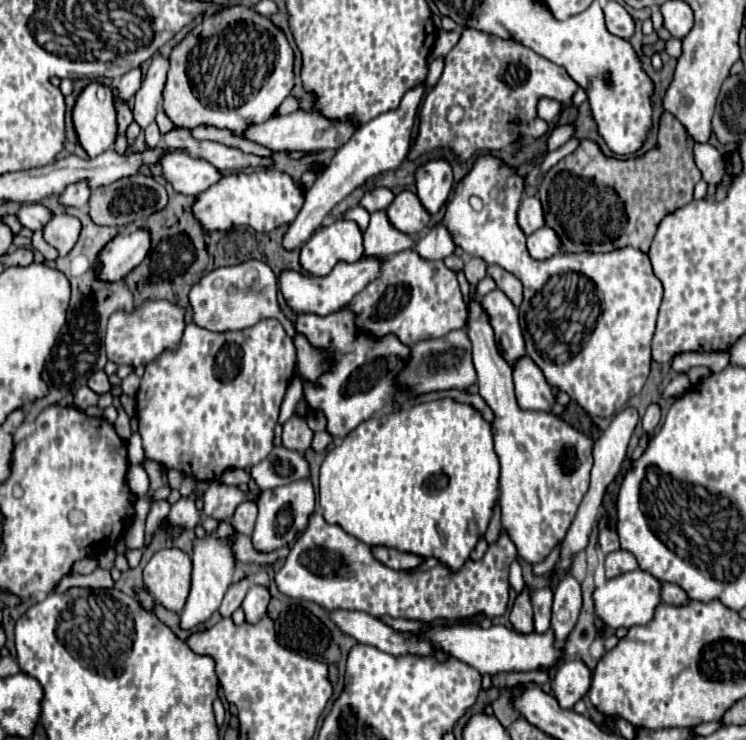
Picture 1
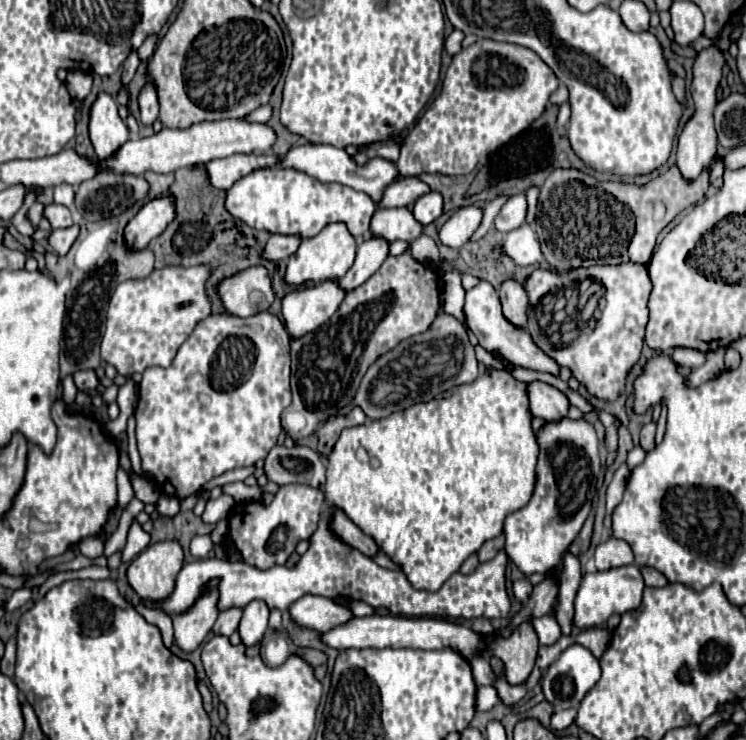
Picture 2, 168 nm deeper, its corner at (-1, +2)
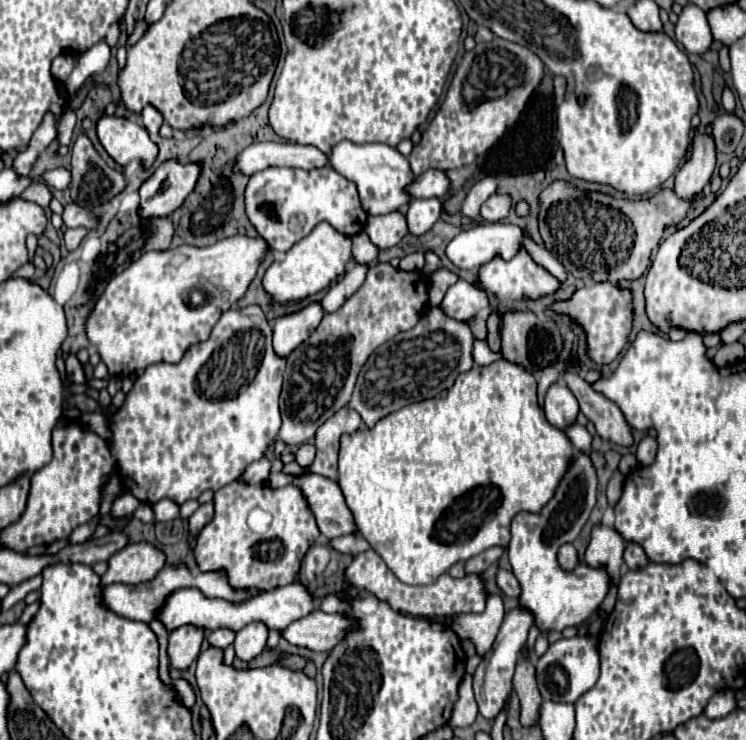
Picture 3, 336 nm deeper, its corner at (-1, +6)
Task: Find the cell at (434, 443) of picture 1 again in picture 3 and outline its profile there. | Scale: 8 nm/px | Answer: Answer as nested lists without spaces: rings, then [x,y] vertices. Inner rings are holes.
[[[506,359],[494,361],[490,365],[474,365],[468,373],[460,373],[456,377],[456,383],[452,385],[450,393],[444,399],[428,399],[414,405],[406,405],[400,411],[390,413],[388,417],[382,417],[372,429],[362,427],[356,433],[344,433],[340,437],[340,453],[338,453],[338,485],[342,487],[342,493],[346,497],[346,505],[354,513],[356,525],[360,535],[372,545],[372,549],[384,559],[388,569],[408,585],[430,585],[440,575],[444,575],[454,563],[468,561],[470,557],[482,553],[488,547],[502,545],[506,547],[510,541],[510,519],[520,511],[538,511],[550,497],[554,495],[554,489],[566,471],[566,465],[574,453],[572,443],[564,435],[564,431],[552,427],[542,409],[538,407],[536,399],[536,379],[532,373],[528,373],[524,367],[514,365]]]

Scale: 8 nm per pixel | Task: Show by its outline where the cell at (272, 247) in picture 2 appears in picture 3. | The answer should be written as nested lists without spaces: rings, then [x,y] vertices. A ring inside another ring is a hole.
[[[228,237],[226,241],[218,241],[214,245],[194,249],[190,245],[180,245],[168,251],[150,251],[136,259],[128,269],[124,269],[118,277],[110,279],[102,297],[94,305],[90,315],[90,325],[86,325],[86,333],[90,337],[90,345],[100,353],[102,361],[108,367],[110,377],[126,379],[136,371],[144,371],[154,363],[178,363],[184,351],[204,341],[210,335],[210,329],[216,325],[218,317],[236,305],[236,301],[246,293],[250,281],[256,275],[258,265],[270,253],[268,241],[262,237]],[[190,293],[202,293],[204,301],[200,305],[190,305]]]

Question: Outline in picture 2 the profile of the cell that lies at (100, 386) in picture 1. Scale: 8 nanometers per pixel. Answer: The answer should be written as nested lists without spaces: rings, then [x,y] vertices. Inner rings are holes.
[[[90,369],[74,373],[74,383],[76,383],[76,387],[80,391],[84,391],[84,389],[96,389],[98,387],[98,379],[96,379],[94,371],[90,371]]]

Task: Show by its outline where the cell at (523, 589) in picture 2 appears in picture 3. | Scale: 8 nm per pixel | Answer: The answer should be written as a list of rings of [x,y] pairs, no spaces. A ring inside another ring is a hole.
[[[500,569],[496,581],[498,581],[498,587],[502,589],[504,595],[508,595],[508,597],[516,597],[516,599],[520,597],[522,589],[520,589],[520,583],[518,583],[518,579],[514,577],[512,571],[504,571],[504,569]]]

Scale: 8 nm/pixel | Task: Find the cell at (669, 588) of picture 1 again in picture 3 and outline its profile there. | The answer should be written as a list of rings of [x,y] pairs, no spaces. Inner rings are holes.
[[[628,543],[628,545],[626,545],[624,561],[626,561],[626,567],[632,569],[632,571],[644,569],[644,567],[650,563],[650,559],[648,559],[646,553],[644,553],[644,549],[642,549],[640,545],[636,545],[636,543]]]

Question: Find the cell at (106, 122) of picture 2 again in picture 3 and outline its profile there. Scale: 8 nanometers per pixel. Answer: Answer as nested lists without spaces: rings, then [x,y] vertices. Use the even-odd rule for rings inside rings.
[[[102,113],[96,127],[98,139],[106,153],[118,163],[126,165],[132,159],[152,165],[158,155],[156,143],[150,139],[146,129],[128,117],[116,117]]]

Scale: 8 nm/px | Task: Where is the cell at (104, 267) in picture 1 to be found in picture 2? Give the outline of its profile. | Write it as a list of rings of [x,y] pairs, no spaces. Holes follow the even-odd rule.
[[[172,195],[150,199],[142,205],[136,217],[126,225],[124,239],[130,249],[144,249],[154,237],[158,237],[166,225],[176,217],[176,205]]]

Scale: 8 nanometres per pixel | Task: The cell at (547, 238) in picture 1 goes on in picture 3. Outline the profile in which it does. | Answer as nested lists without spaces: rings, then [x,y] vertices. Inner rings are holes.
[[[486,223],[456,235],[446,253],[460,269],[478,269],[492,259],[510,261],[522,249],[522,229],[510,223]]]

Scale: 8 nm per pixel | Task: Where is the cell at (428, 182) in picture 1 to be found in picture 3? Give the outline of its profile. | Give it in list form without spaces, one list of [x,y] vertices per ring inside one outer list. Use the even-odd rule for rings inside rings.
[[[412,199],[410,209],[406,213],[408,219],[408,229],[414,235],[424,235],[426,231],[432,229],[432,225],[438,221],[442,211],[440,199]]]

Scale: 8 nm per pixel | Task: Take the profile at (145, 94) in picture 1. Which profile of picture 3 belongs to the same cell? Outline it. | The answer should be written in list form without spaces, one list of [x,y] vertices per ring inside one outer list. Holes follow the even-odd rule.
[[[146,105],[144,109],[142,109],[142,123],[144,123],[144,127],[150,131],[150,135],[158,135],[158,129],[160,129],[160,125],[162,125],[162,113],[156,109],[156,107],[152,107],[152,105]]]

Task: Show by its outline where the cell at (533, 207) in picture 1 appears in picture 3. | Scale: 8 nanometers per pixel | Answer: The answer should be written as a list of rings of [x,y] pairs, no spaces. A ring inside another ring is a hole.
[[[494,193],[494,195],[490,195],[488,201],[482,205],[480,215],[482,215],[482,219],[496,223],[496,221],[506,219],[508,213],[512,211],[512,207],[514,207],[514,203],[512,203],[512,197],[510,197],[510,195]]]

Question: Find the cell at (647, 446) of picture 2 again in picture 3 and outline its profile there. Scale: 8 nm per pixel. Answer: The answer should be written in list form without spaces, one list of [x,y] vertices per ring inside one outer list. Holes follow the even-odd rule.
[[[644,435],[642,441],[638,443],[636,449],[636,457],[638,457],[638,465],[650,465],[656,457],[656,439],[652,435]]]

